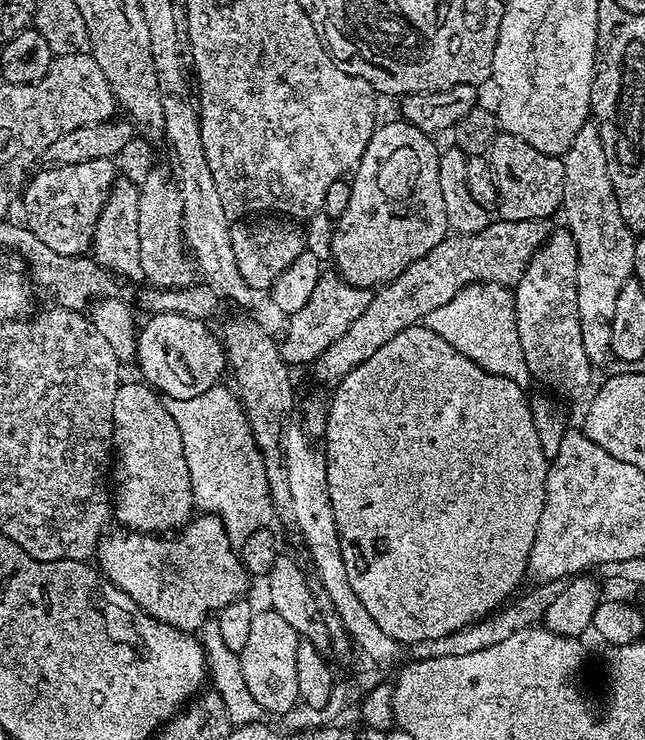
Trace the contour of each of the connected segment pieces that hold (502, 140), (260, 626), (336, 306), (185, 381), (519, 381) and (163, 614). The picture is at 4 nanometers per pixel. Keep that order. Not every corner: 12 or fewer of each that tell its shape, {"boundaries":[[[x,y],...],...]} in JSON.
{"boundaries":[[[497,131],[490,149],[501,220],[562,208],[564,162]],[[256,612],[242,675],[265,712],[297,707],[300,636]],[[321,271],[310,302],[287,317],[278,344],[290,366],[320,355],[372,298]],[[149,315],[135,363],[156,392],[198,398],[221,383],[221,337],[203,320]],[[466,285],[426,326],[482,370],[533,383],[511,287]],[[224,523],[109,531],[95,563],[143,612],[199,633],[247,593]]]}

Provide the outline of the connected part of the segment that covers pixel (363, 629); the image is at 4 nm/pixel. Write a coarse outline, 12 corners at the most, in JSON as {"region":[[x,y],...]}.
{"region":[[296,422],[285,464],[295,527],[362,657],[398,645],[362,606],[342,558],[326,461]]}

